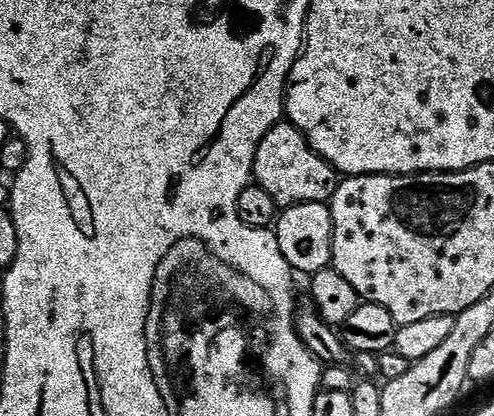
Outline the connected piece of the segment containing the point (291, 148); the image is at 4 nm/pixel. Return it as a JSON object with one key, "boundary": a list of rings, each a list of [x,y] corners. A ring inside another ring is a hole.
{"boundary":[[[280,122],[264,134],[256,150],[253,183],[259,184],[285,210],[297,204],[324,204],[336,194],[340,183],[339,173],[304,138],[295,124]]]}

